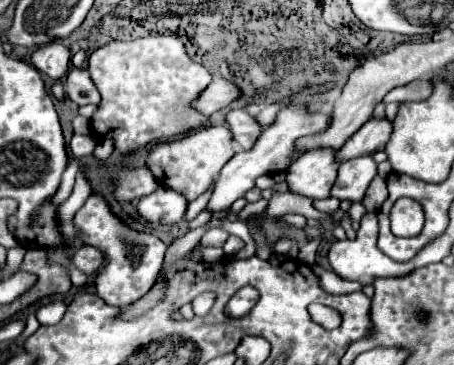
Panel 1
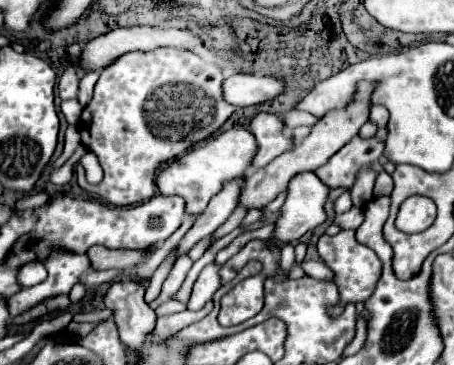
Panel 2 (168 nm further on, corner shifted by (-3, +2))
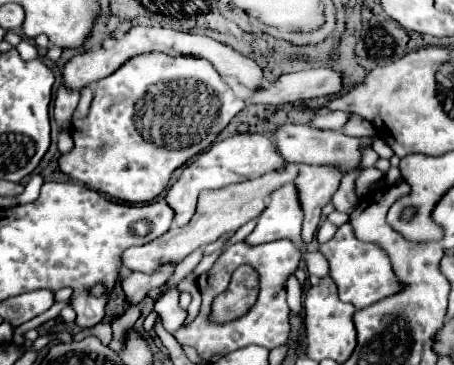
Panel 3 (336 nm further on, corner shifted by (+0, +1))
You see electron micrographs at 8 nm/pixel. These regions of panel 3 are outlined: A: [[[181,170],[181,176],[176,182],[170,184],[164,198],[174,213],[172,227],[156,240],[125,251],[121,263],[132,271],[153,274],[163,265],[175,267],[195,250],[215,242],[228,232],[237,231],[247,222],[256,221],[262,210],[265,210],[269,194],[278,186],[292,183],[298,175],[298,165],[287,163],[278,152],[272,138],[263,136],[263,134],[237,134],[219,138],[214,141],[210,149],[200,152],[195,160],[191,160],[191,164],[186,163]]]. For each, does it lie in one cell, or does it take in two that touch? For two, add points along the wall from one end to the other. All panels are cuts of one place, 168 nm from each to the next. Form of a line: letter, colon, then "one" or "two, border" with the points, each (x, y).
A: two, border (287, 164), (254, 178), (203, 190), (197, 196), (192, 216), (183, 225), (172, 227)

